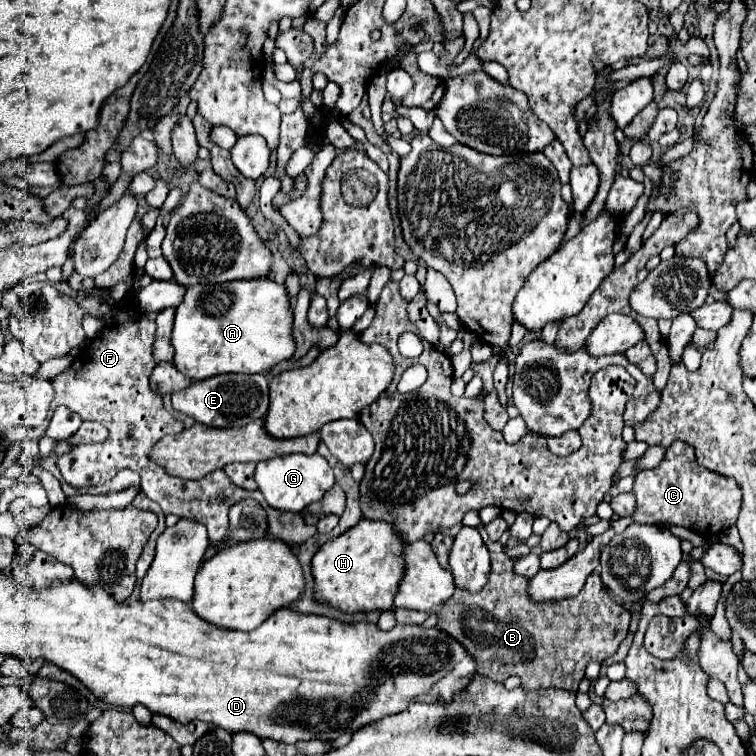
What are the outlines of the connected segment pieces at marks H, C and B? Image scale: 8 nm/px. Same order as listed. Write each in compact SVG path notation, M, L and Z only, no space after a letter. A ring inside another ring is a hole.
M365 517L359 519L357 525L335 539L329 539L315 553L313 577L317 601L347 613L391 609L395 593L405 577L405 547L407 543L397 535L391 523Z
M673 441L663 461L655 469L641 471L635 477L633 493L637 499L637 509L633 516L621 517L614 522L610 519L600 520L596 524L588 525L588 535L594 537L609 529L622 533L635 519L639 523L673 523L679 527L687 527L701 537L709 537L733 527L737 523L741 505L741 489L735 479L717 475L701 467L695 459L695 449L691 449L685 441Z
M483 525L478 530L491 553L487 587L483 587L479 595L463 595L463 591L457 589L451 601L439 609L441 621L437 627L459 639L459 643L479 659L479 673L493 681L503 683L507 677L517 675L525 691L549 687L577 691L579 681L585 677L587 663L603 663L619 649L629 631L631 613L609 597L597 571L587 577L579 595L535 603L527 593L529 577L513 571L517 557L507 557L501 541L491 541Z

